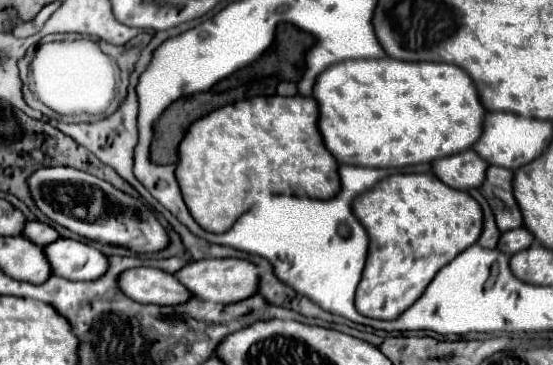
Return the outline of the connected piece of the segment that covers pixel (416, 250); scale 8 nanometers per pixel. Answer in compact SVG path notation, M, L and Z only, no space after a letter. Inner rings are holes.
M432 172L392 174L378 182L372 190L360 194L354 200L352 208L370 236L370 254L356 290L356 308L360 314L378 320L394 320L404 310L408 310L424 294L426 286L442 266L446 266L468 246L478 242L484 226L480 204L468 192L448 188Z

